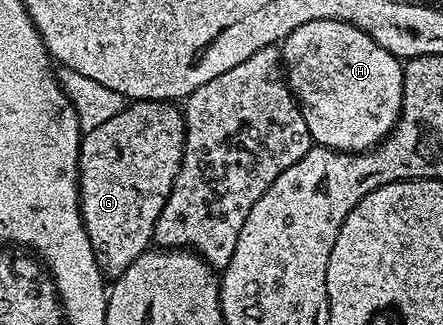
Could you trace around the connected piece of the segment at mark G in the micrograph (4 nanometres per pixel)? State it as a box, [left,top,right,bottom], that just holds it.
[78,101,186,280]

